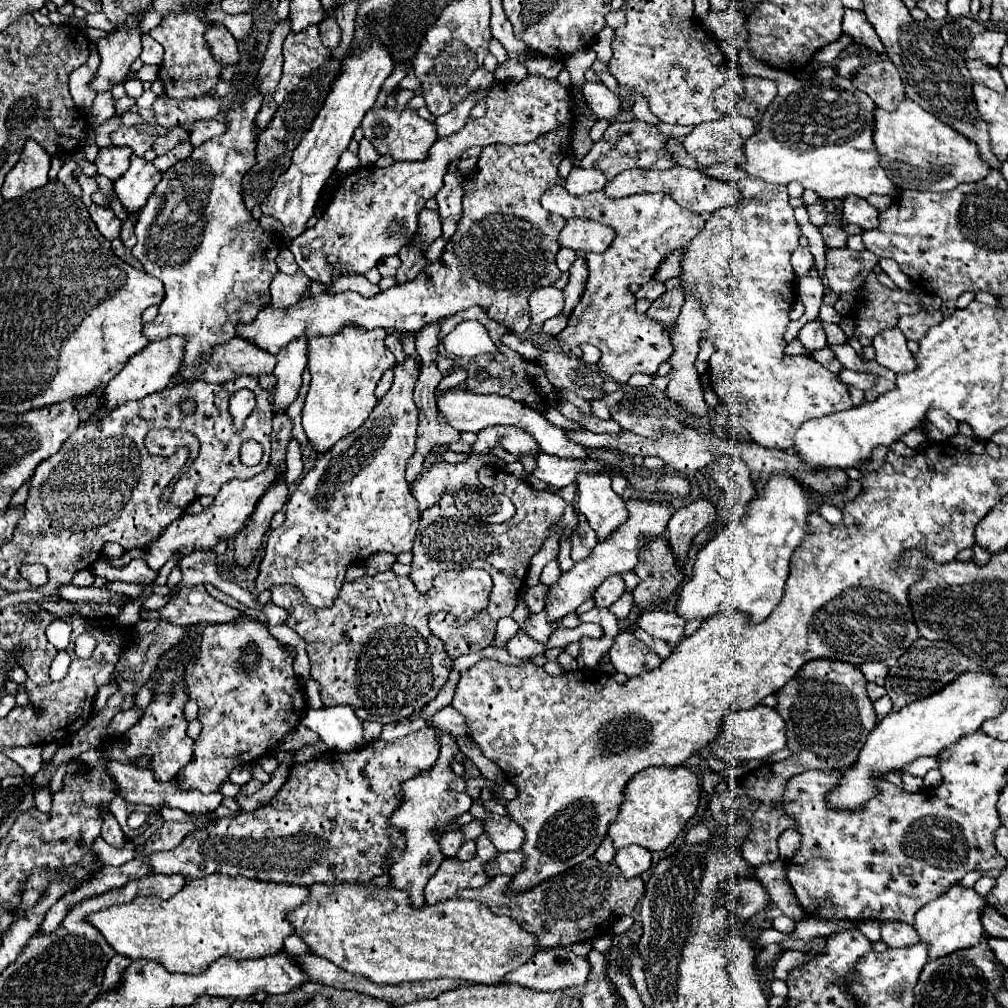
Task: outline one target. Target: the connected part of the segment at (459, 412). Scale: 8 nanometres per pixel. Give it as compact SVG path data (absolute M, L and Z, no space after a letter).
M448 389L440 399L438 399L438 409L446 415L448 423L458 429L458 431L474 431L478 433L480 429L488 425L516 425L530 433L534 441L538 443L540 451L556 455L560 459L578 459L578 461L588 461L592 459L588 449L576 441L572 441L562 427L552 425L542 413L532 411L530 407L524 407L524 403L516 403L514 399L502 397L502 395L476 395L472 391L462 391L462 389Z

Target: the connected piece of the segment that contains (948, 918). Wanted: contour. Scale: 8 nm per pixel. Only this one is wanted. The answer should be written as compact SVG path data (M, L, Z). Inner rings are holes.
M954 883L946 893L936 897L936 901L926 903L918 913L916 913L916 931L920 933L920 939L928 943L930 947L930 957L940 957L948 955L952 951L958 951L960 947L972 947L980 943L984 935L982 927L982 913L984 909L990 907L984 895L980 895L976 889L964 887L962 883Z

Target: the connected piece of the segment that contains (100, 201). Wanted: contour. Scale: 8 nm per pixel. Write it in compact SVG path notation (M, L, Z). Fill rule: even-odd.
M94 175L92 179L98 183L98 191L91 196L92 202L100 207L110 207L110 199L116 197L114 181L110 181L108 177L102 177L102 175Z

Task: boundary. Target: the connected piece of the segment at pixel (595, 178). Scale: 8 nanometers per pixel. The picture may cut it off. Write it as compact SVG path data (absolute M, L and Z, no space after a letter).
M572 169L572 173L566 177L566 189L572 195L584 195L584 193L592 193L592 191L602 191L606 185L606 175L602 171L596 169Z

